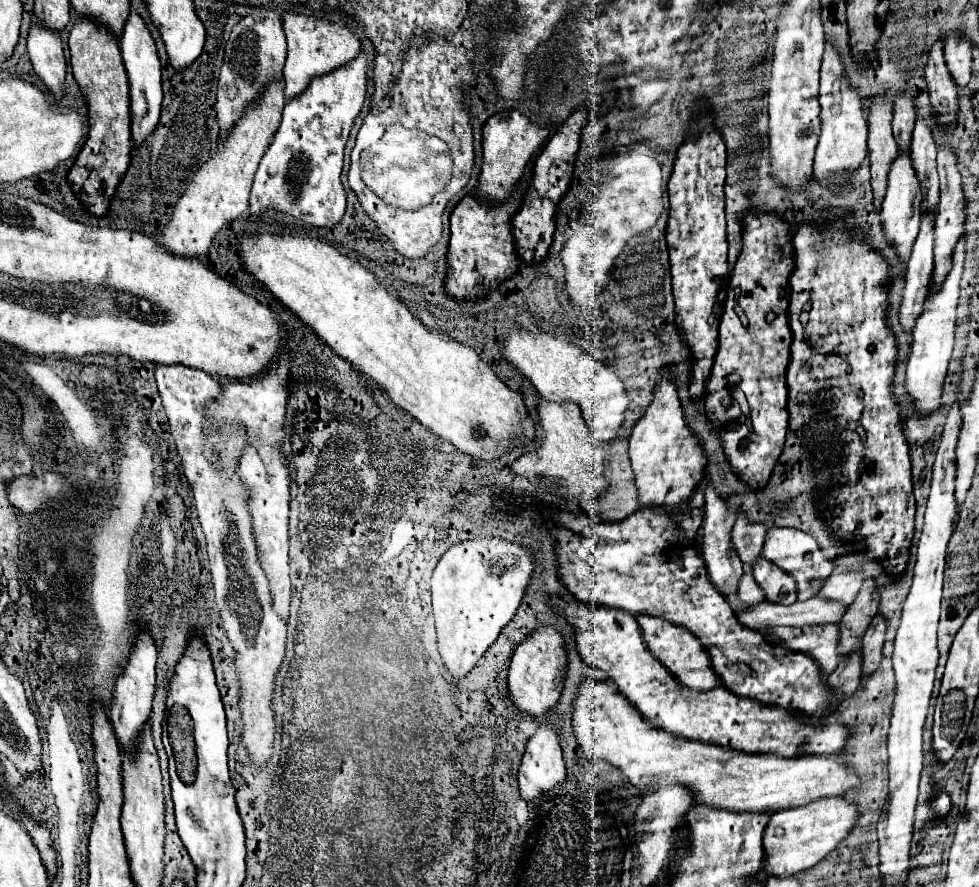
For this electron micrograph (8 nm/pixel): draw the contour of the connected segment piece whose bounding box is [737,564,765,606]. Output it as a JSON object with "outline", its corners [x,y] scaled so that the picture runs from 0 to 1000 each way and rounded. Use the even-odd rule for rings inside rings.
{"outline":[[[761,636],[759,643],[761,643],[761,645],[759,645],[759,652],[757,652],[757,656],[755,656],[755,667],[753,667],[755,674],[757,674],[759,679],[767,681],[767,683],[781,679],[781,667],[777,667],[777,663],[773,661],[773,656],[771,656],[771,652],[769,652],[767,636]]]}

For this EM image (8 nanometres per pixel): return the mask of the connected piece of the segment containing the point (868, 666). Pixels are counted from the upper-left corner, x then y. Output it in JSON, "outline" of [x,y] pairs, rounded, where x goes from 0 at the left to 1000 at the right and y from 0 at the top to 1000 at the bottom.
{"outline":[[[894,694],[888,710],[884,713],[884,719],[882,719],[882,728],[879,728],[879,744],[882,744],[882,767],[886,762],[890,762],[896,753],[898,753],[898,746],[900,746],[900,731],[902,731],[902,717],[904,717],[904,710],[906,710],[906,701],[902,699],[902,694]]]}

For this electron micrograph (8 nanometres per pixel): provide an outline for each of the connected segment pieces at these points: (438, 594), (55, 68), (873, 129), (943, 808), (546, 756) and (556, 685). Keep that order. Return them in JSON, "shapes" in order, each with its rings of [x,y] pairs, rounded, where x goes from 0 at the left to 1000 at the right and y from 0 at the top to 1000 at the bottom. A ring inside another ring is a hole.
{"shapes":[[[[487,607],[465,613],[459,618],[453,629],[448,631],[442,652],[440,652],[440,667],[442,667],[442,690],[446,701],[446,719],[448,719],[448,737],[465,767],[475,764],[487,744],[497,735],[497,731],[508,722],[512,710],[522,701],[526,694],[540,652],[544,647],[544,629],[536,625],[534,616],[524,616],[522,611],[512,611],[508,607]]],[[[34,23],[34,29],[28,43],[28,59],[30,59],[36,83],[56,108],[56,115],[62,115],[66,106],[68,70],[66,70],[60,38],[56,34],[46,34],[38,29],[38,25]]],[[[894,108],[888,122],[888,180],[890,180],[890,210],[892,230],[898,237],[906,214],[908,187],[916,178],[916,162],[910,151],[912,122],[904,108]]],[[[965,893],[955,895],[955,900],[953,900],[953,904],[951,904],[951,911],[953,911],[959,920],[965,920],[965,918],[971,913],[971,902],[969,902],[969,897],[967,897]]],[[[551,816],[546,830],[538,837],[534,859],[530,864],[530,893],[542,906],[557,893],[577,882],[579,868],[573,852],[571,832],[563,818]]],[[[559,706],[536,719],[536,724],[528,728],[522,742],[520,764],[518,764],[520,787],[524,789],[526,798],[542,809],[553,809],[555,805],[559,805],[571,789],[577,755],[579,755],[579,737],[575,731],[575,719],[567,708]]]]}

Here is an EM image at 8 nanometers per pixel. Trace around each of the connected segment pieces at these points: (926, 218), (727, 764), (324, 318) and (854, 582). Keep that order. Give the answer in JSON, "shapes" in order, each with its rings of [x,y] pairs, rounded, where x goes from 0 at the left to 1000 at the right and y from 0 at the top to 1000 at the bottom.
{"shapes":[[[[945,239],[941,244],[941,262],[933,277],[933,286],[924,309],[924,327],[918,349],[918,363],[928,379],[928,388],[933,368],[939,354],[943,352],[943,340],[953,309],[953,246],[955,246],[953,239]]],[[[606,758],[589,773],[583,814],[596,850],[602,857],[618,857],[632,866],[649,888],[659,893],[663,886],[700,882],[708,886],[710,906],[739,913],[794,915],[822,909],[843,897],[859,897],[863,891],[879,884],[871,866],[849,852],[800,855],[792,850],[761,850],[679,825],[661,814],[630,776],[620,771],[616,758]]],[[[260,264],[248,266],[246,293],[252,304],[271,320],[287,340],[301,352],[322,377],[334,386],[346,401],[356,406],[365,417],[387,431],[399,451],[424,469],[438,485],[457,492],[457,498],[491,519],[508,519],[516,514],[522,505],[530,501],[540,501],[546,494],[544,471],[538,467],[534,449],[520,440],[495,410],[489,399],[465,383],[450,383],[442,372],[432,368],[414,343],[410,343],[401,331],[387,322],[383,309],[373,304],[367,295],[346,286],[338,275],[324,268],[314,268],[307,264]]],[[[853,640],[853,643],[855,643],[855,649],[847,649],[835,672],[839,672],[841,676],[859,679],[861,683],[869,683],[882,658],[882,645],[859,643],[859,640]]]]}

